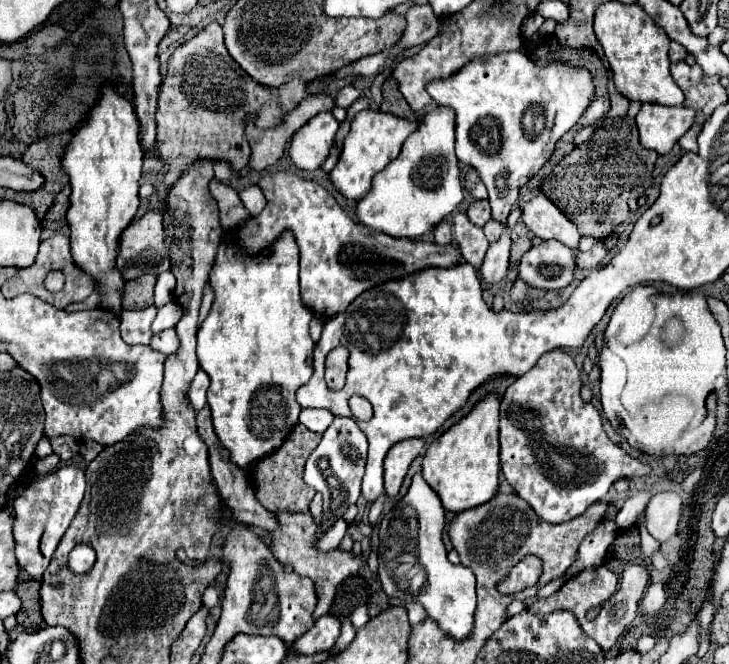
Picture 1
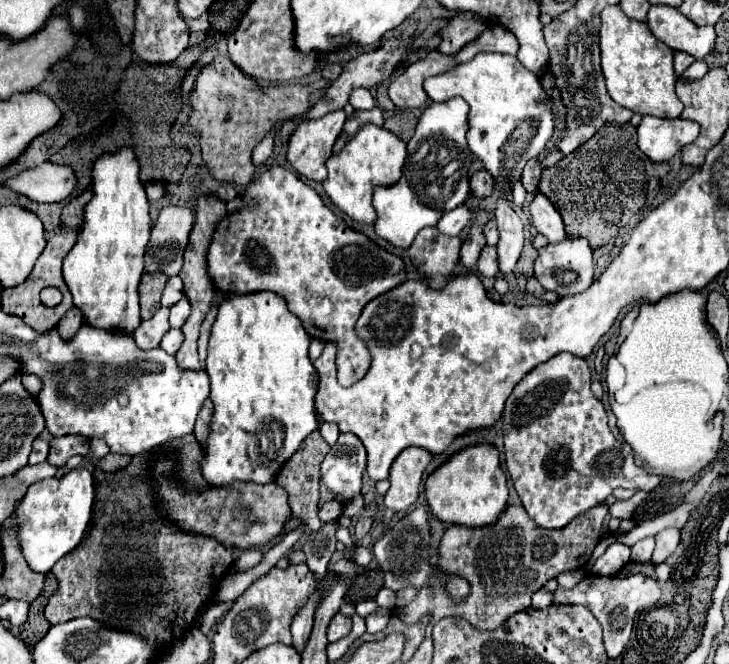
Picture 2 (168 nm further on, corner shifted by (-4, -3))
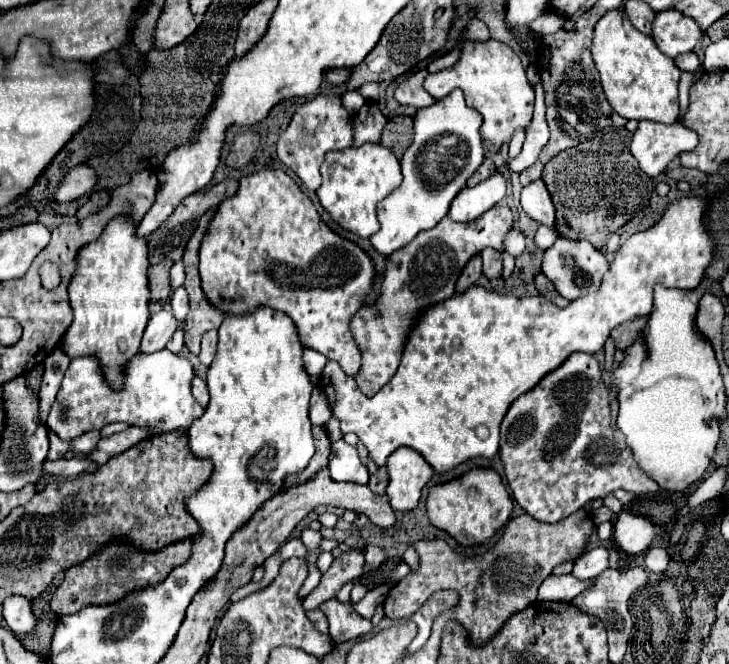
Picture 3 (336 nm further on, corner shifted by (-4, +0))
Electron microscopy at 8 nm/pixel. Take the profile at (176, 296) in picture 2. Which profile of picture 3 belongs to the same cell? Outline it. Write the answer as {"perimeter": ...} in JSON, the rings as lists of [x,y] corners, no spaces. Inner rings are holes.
{"perimeter":[[[176,262],[170,270],[170,286],[172,286],[172,292],[176,292],[176,288],[180,288],[184,284],[184,264],[182,262]]]}

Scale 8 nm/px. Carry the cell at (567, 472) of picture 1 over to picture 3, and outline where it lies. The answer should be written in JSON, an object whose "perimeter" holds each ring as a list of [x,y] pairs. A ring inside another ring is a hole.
{"perimeter":[[[584,352],[570,354],[564,364],[512,402],[500,426],[500,456],[516,502],[530,516],[548,524],[568,518],[584,504],[604,498],[616,488],[634,494],[658,490],[658,484],[632,458],[624,434],[610,426],[608,388],[602,382],[600,364]],[[568,394],[576,394],[576,402],[560,398]],[[574,408],[576,422],[570,424],[568,412]]]}

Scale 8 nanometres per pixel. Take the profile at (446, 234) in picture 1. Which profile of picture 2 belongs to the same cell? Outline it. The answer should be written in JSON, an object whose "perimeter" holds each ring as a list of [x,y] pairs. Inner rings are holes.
{"perimeter":[[[460,205],[454,211],[444,213],[442,221],[436,227],[444,235],[460,235],[470,225],[470,219],[472,219],[472,209],[466,205]]]}

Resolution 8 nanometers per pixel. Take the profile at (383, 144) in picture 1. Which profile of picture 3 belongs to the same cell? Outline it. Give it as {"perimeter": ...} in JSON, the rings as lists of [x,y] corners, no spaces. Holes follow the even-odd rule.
{"perimeter":[[[362,144],[360,148],[346,148],[338,152],[328,152],[322,162],[322,186],[316,190],[322,206],[332,214],[332,218],[346,230],[370,238],[378,230],[376,204],[396,190],[402,182],[400,162],[394,152],[382,144]]]}

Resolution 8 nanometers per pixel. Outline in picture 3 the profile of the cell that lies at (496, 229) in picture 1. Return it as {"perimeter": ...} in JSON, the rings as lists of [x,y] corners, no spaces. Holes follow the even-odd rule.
{"perimeter":[[[494,206],[476,222],[458,224],[450,218],[440,220],[432,230],[418,234],[408,246],[396,250],[388,256],[386,278],[382,282],[382,296],[374,306],[362,308],[352,320],[352,334],[362,350],[364,364],[360,374],[354,378],[360,390],[368,396],[376,394],[396,372],[404,338],[416,320],[416,314],[436,302],[442,302],[454,294],[454,284],[460,276],[460,270],[482,248],[502,246],[504,234],[512,226],[512,212],[508,206]]]}

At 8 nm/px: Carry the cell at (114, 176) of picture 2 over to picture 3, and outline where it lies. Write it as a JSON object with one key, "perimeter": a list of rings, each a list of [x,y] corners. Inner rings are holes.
{"perimeter":[[[120,214],[108,222],[96,242],[76,254],[76,274],[72,274],[68,294],[74,320],[62,340],[62,350],[70,356],[98,356],[114,388],[120,388],[120,374],[128,358],[138,352],[142,332],[150,318],[148,312],[148,248],[146,238],[136,234],[136,222]]]}

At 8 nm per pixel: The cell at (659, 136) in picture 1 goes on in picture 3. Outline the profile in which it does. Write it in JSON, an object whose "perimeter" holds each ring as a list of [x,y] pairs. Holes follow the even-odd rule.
{"perimeter":[[[642,120],[632,136],[632,154],[650,178],[660,176],[680,152],[694,146],[698,146],[698,134],[680,122],[658,124]]]}

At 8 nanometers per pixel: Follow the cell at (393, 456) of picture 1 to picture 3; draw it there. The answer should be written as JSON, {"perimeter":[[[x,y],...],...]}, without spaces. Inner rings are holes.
{"perimeter":[[[398,448],[388,458],[388,502],[396,512],[414,510],[424,484],[432,478],[432,466],[412,448]]]}

